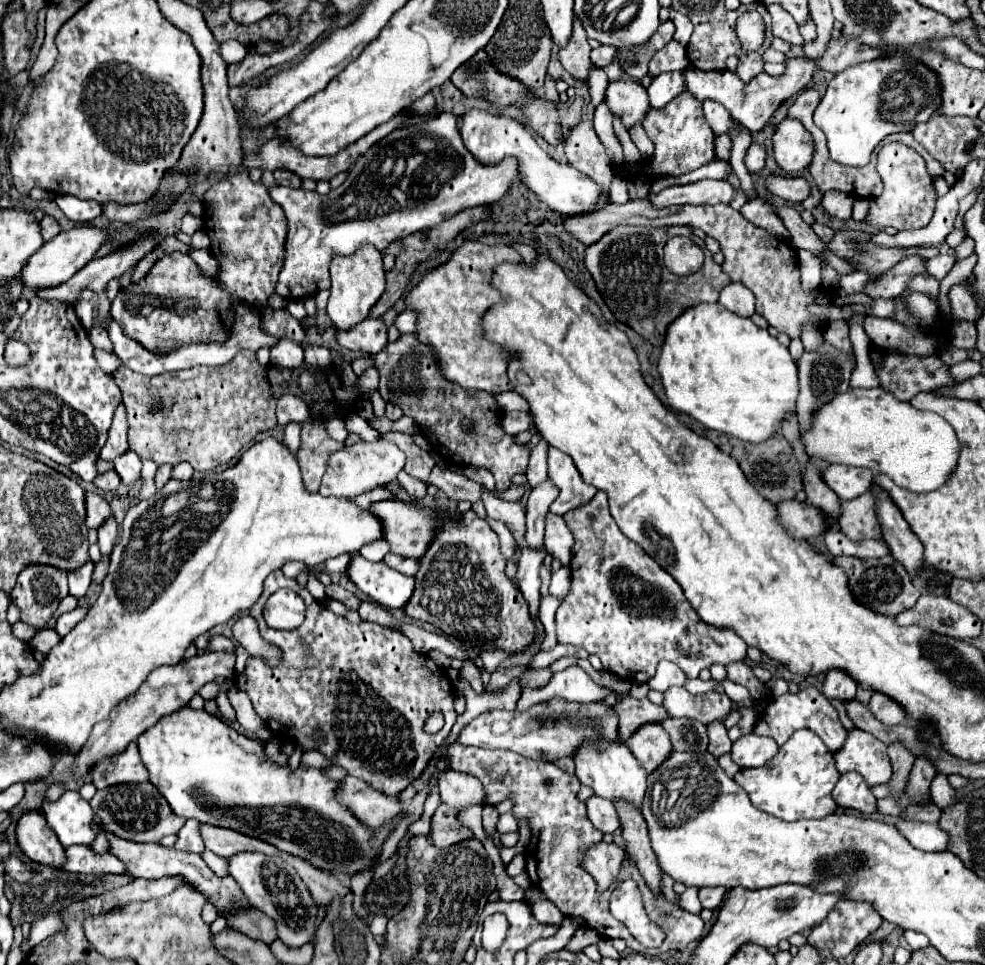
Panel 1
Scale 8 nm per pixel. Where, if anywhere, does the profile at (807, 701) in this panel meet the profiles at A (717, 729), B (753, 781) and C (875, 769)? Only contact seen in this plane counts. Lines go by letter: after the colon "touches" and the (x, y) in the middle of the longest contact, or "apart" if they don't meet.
A: apart
B: touches (814, 733)
C: touches (844, 743)

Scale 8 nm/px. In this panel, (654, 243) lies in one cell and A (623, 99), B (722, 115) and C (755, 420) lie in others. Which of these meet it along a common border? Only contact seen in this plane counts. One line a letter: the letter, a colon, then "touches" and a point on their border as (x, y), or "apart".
A: apart
B: apart
C: touches (680, 316)

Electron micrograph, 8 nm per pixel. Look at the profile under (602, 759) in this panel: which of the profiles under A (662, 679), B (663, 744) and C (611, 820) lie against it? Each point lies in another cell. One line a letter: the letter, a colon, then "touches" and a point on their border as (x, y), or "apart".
A: apart
B: touches (636, 758)
C: touches (604, 798)

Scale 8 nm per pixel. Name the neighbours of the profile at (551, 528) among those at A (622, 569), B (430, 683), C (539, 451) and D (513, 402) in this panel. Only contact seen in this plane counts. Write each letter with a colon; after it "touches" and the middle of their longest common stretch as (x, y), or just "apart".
A: touches (573, 538)
B: apart
C: apart
D: apart

